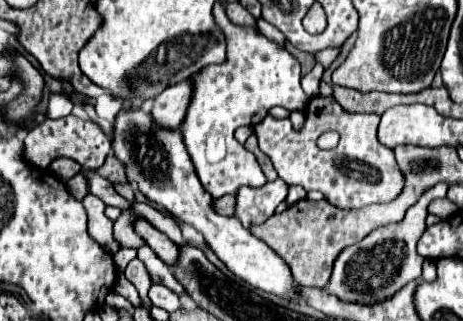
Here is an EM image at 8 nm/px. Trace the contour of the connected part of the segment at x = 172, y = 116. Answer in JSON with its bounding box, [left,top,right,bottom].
[152,78,192,128]

